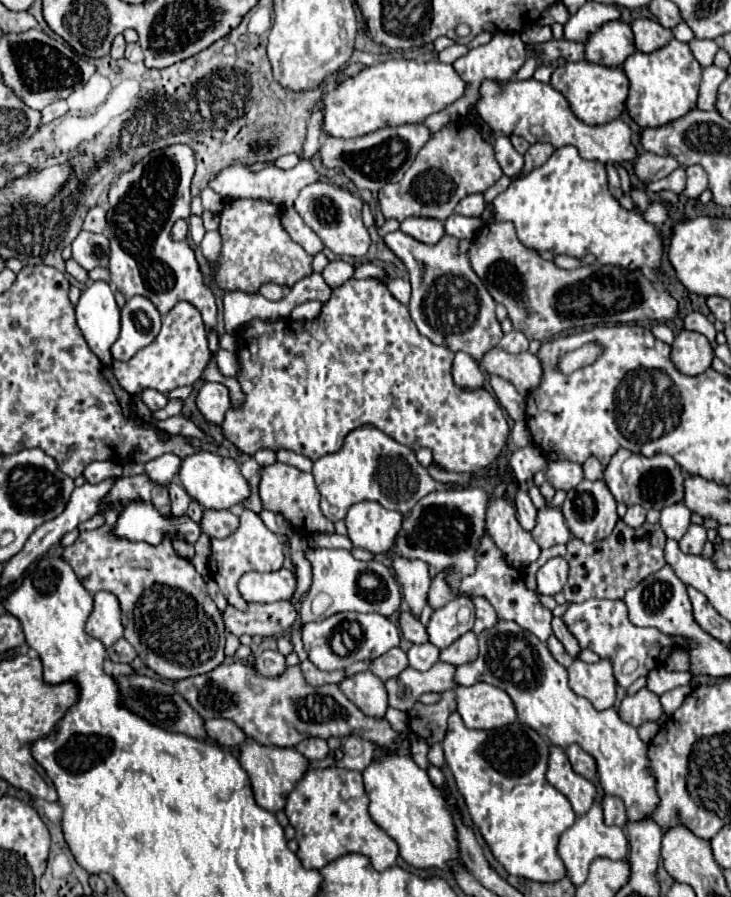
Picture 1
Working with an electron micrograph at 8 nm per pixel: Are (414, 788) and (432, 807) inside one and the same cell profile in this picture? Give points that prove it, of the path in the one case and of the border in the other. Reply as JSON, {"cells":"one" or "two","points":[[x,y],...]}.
{"cells":"one","points":[[423,797]]}

